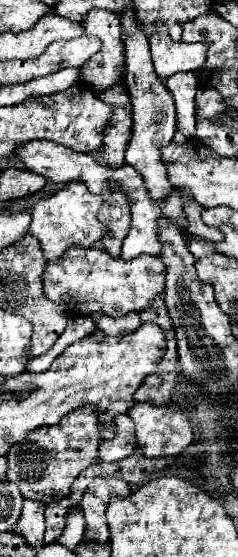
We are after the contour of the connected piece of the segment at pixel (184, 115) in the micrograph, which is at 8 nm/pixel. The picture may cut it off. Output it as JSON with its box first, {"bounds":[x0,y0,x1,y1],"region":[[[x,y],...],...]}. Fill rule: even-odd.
{"bounds":[165,72,199,138],"region":[[[179,72],[171,76],[165,86],[175,98],[177,130],[181,130],[185,138],[195,138],[195,94],[199,86],[195,72]]]}

